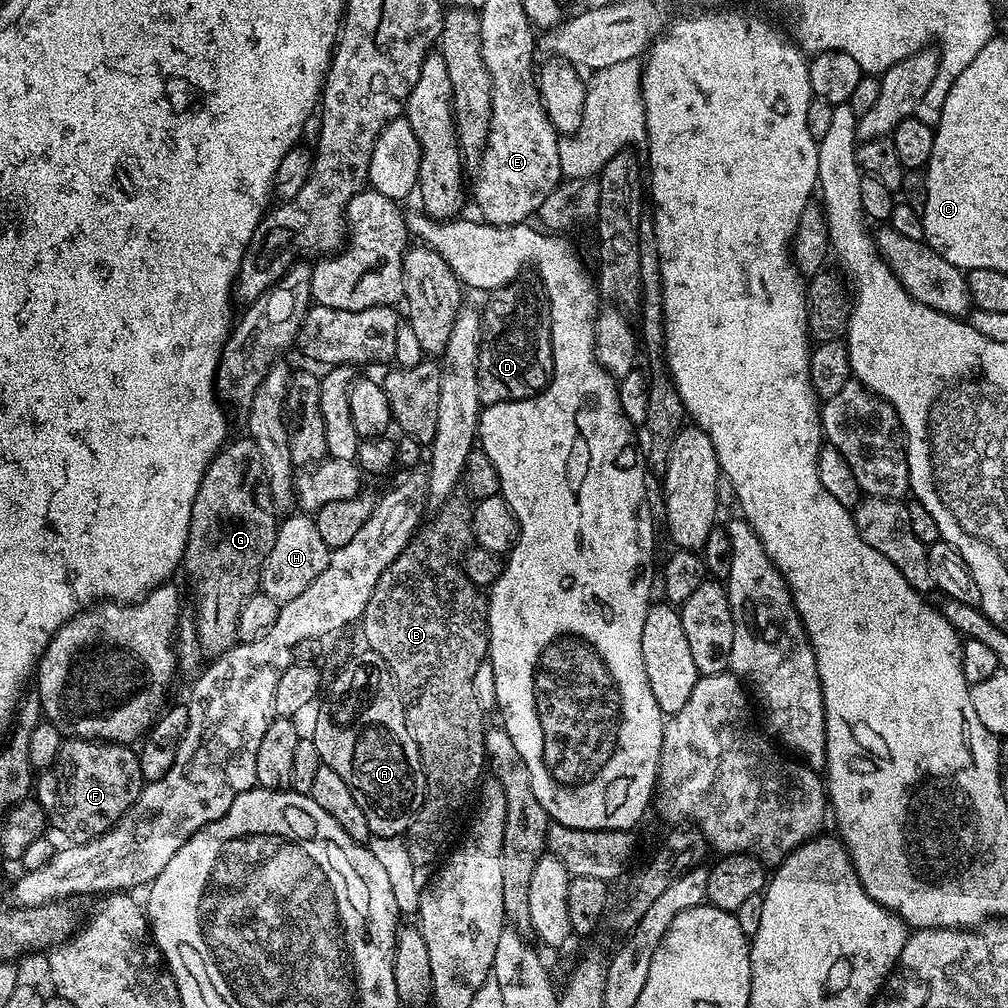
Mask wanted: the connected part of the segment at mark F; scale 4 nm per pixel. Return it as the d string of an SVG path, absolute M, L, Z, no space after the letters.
M68 738L61 743L56 761L39 773L34 784L34 796L43 806L48 823L53 829L56 827L62 835L69 836L67 839L73 844L85 844L111 830L132 809L145 783L135 747Z

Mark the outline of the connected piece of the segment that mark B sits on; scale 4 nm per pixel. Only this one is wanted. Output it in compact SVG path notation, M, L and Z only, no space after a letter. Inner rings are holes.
M460 494L453 495L446 503L439 505L433 511L436 513L432 517L429 515L421 523L420 527L416 529L416 533L412 536L410 543L398 554L398 558L394 558L394 562L390 562L390 566L386 566L382 578L378 578L378 586L374 586L374 594L370 594L370 602L366 602L366 610L362 617L364 640L368 643L365 645L371 651L377 652L386 662L389 670L391 670L392 681L396 683L396 693L400 696L400 701L404 707L404 721L410 730L410 738L415 742L420 751L420 765L424 771L424 802L416 812L416 815L406 825L406 843L410 850L410 858L418 866L430 863L439 854L440 847L443 846L444 839L448 836L448 823L451 822L452 815L463 806L464 799L468 796L468 791L472 787L474 787L473 789L477 787L478 781L481 779L480 771L485 771L486 768L486 757L484 755L486 723L484 724L484 712L480 709L479 702L476 701L475 676L479 674L480 663L482 665L485 663L488 654L488 601L485 593L477 588L474 582L470 582L470 578L466 578L466 574L464 573L464 553L473 547L474 544L474 537L472 535L473 505L463 495L461 496Z

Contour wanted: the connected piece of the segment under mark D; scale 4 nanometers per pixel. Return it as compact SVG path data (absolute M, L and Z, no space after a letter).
M517 278L504 285L503 288L495 289L488 300L488 305L482 308L482 323L480 325L480 353L478 354L478 398L481 405L497 404L498 402L510 402L511 400L525 400L528 396L534 396L547 386L552 375L552 319L548 317L548 302L543 288L535 279L524 280Z

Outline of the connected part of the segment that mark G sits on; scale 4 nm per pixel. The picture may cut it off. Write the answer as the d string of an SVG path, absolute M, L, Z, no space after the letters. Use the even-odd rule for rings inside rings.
M251 438L243 439L233 439L209 462L198 486L198 494L194 498L188 541L182 561L182 572L188 575L192 600L196 603L196 644L208 658L221 656L237 643L236 623L240 611L244 603L260 588L260 570L274 546L278 527L278 516L275 516L277 513L274 511L270 486L264 477L264 459Z

